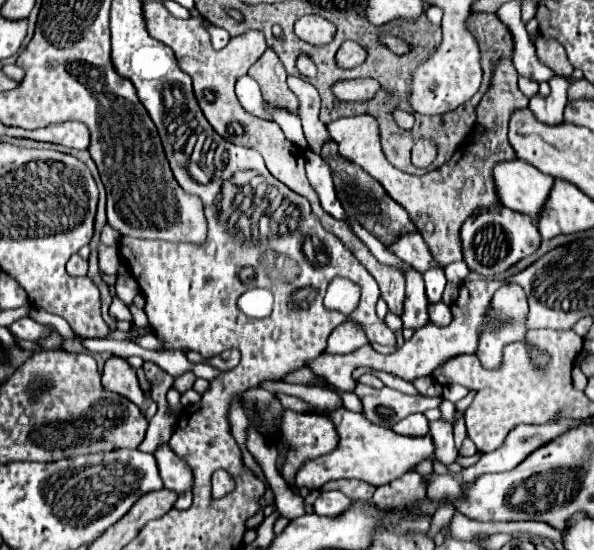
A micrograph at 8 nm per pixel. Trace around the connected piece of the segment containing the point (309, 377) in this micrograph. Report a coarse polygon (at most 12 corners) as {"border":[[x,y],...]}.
{"border":[[294,370],[282,382],[302,386],[324,386],[326,380],[318,378],[312,370]]}

